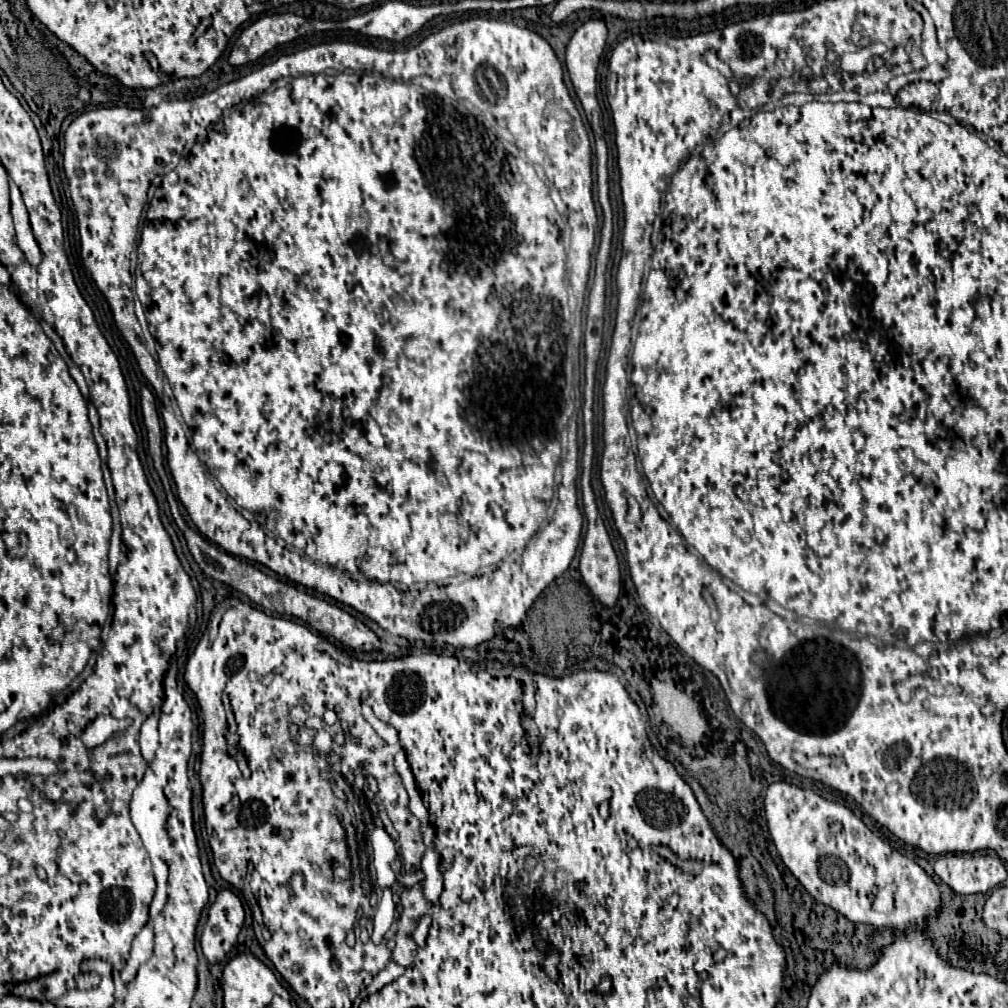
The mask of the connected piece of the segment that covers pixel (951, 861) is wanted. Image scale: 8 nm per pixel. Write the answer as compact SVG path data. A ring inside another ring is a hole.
M943 854L935 861L935 873L955 893L987 893L1007 878L1004 862L997 856Z

